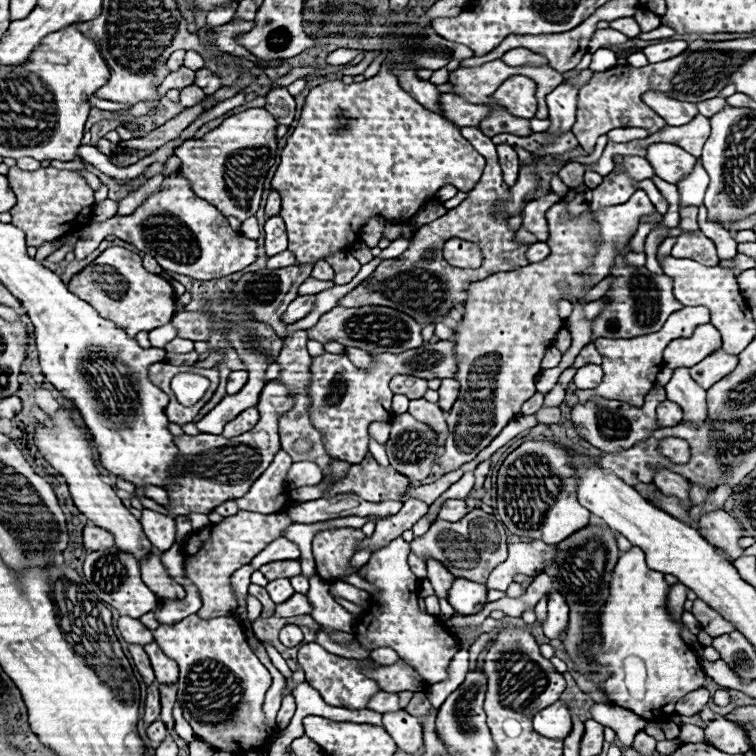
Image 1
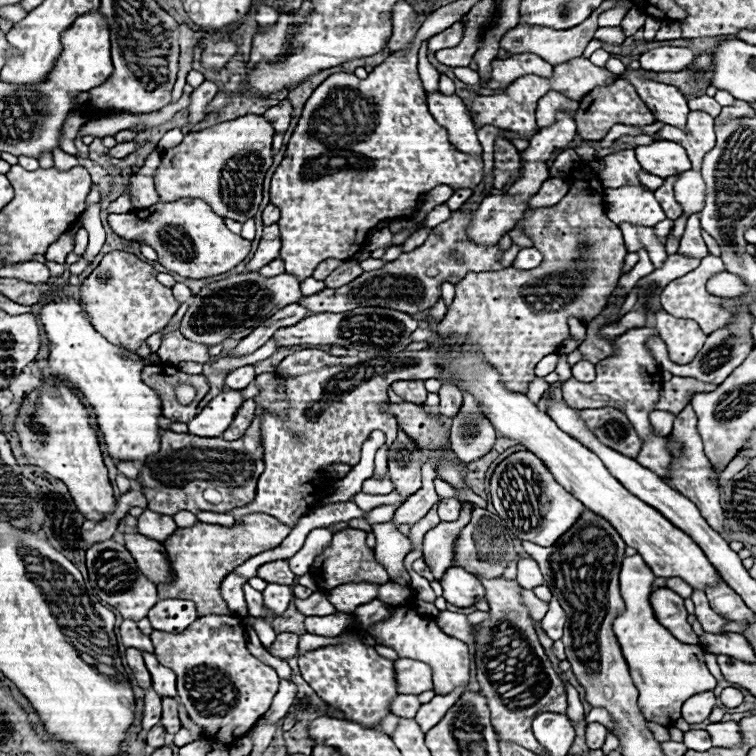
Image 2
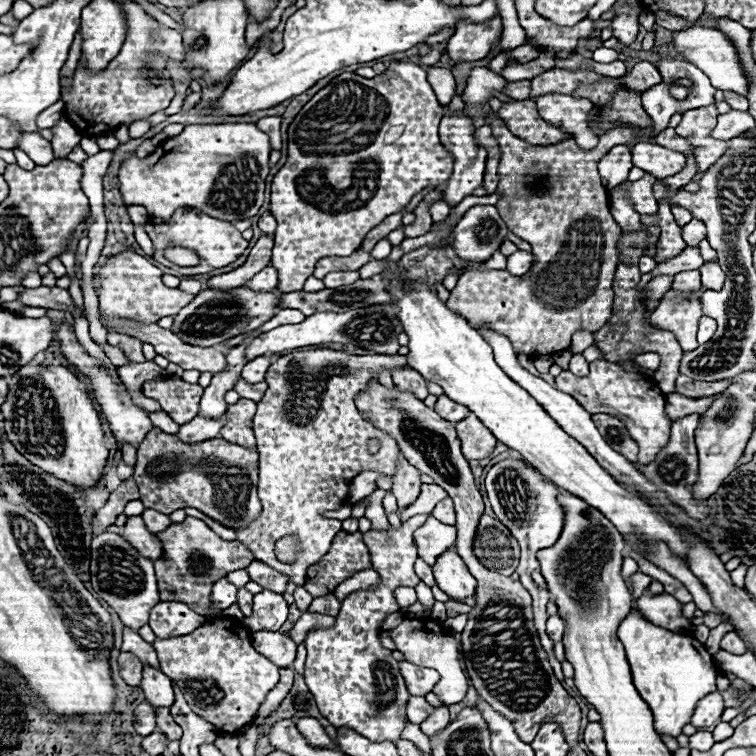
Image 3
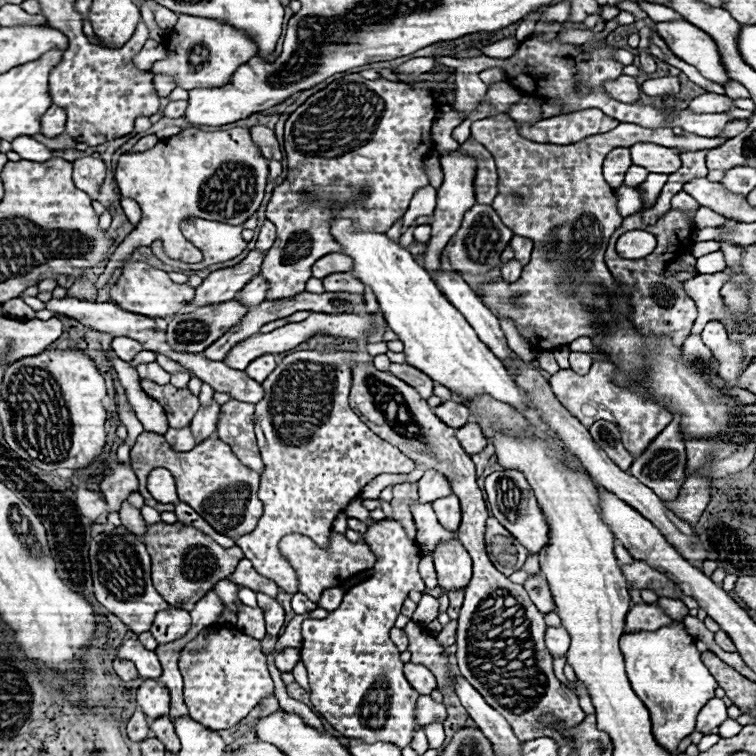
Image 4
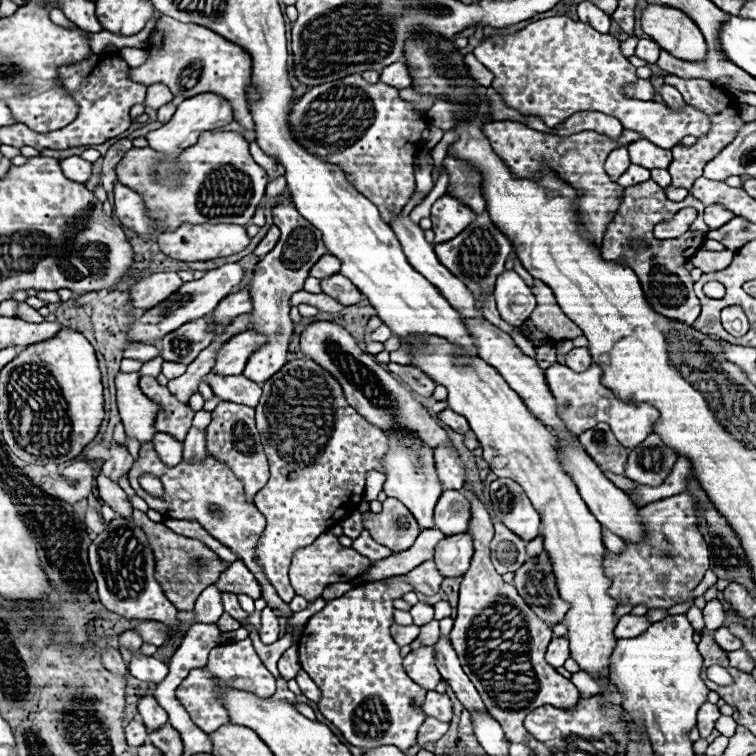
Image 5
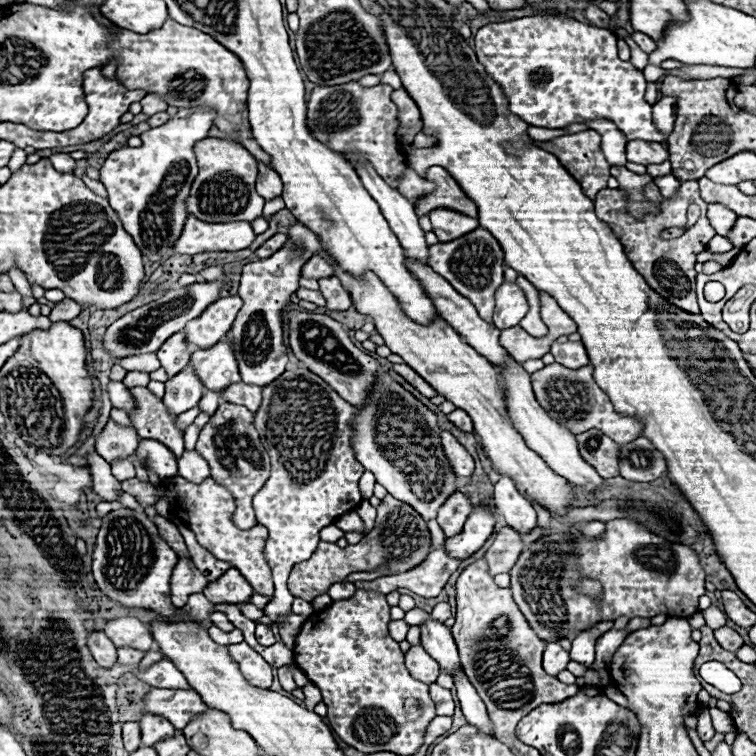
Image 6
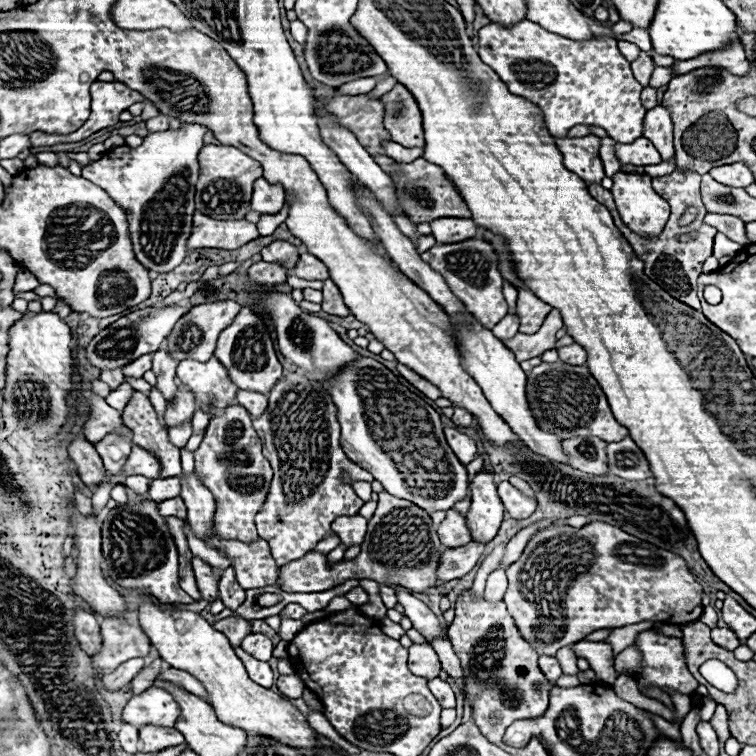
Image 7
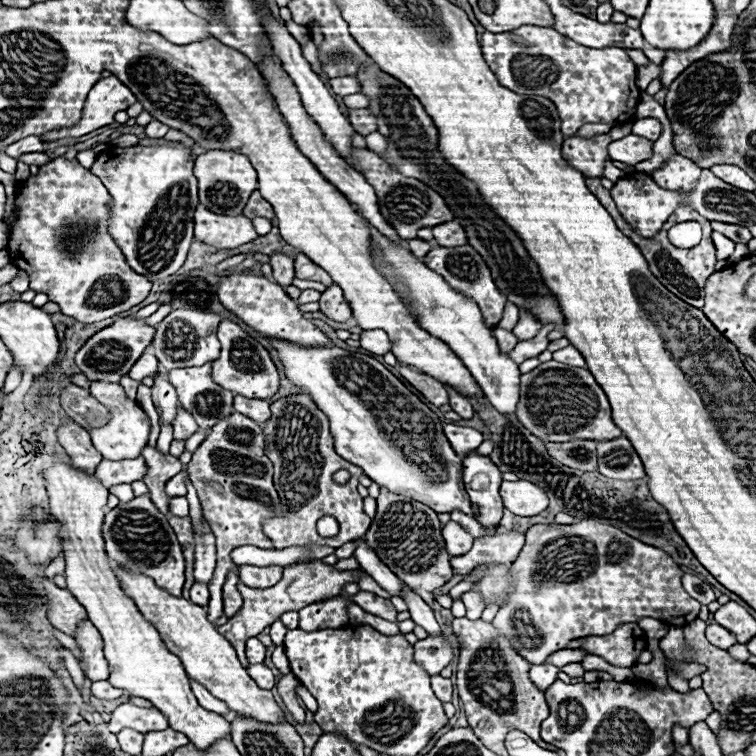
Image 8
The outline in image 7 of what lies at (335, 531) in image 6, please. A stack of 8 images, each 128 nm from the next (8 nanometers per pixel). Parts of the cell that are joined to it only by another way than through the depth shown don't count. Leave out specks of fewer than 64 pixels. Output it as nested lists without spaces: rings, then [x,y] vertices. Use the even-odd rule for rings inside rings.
[[[328,534],[324,540],[320,540],[320,542],[316,544],[316,548],[314,548],[314,550],[328,554],[328,552],[332,552],[338,544],[340,544],[340,538],[338,538],[336,534]]]

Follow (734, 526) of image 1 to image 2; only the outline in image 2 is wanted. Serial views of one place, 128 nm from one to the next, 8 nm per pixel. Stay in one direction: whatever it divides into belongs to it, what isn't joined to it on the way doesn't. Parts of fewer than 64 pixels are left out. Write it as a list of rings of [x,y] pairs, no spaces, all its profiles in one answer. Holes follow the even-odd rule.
[[[691,403],[686,404],[686,408],[676,416],[674,420],[674,430],[672,436],[676,438],[676,442],[682,442],[684,450],[680,458],[674,458],[670,462],[670,476],[664,480],[668,482],[668,486],[672,486],[674,490],[680,490],[680,494],[684,494],[686,498],[690,498],[700,514],[706,518],[706,522],[716,530],[716,532],[724,532],[724,522],[726,522],[726,512],[720,506],[720,486],[716,482],[716,470],[712,468],[712,464],[708,462],[708,458],[704,456],[704,448],[702,448],[702,438],[698,434],[698,418],[694,414]]]

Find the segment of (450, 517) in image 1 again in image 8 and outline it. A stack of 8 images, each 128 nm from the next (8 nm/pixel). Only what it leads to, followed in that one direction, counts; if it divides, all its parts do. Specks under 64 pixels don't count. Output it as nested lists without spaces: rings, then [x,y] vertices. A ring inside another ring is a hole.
[[[450,520],[442,526],[442,536],[444,536],[444,542],[446,542],[446,550],[450,556],[456,556],[456,554],[466,554],[470,548],[472,548],[472,534],[466,532],[466,528],[462,528],[458,522]]]

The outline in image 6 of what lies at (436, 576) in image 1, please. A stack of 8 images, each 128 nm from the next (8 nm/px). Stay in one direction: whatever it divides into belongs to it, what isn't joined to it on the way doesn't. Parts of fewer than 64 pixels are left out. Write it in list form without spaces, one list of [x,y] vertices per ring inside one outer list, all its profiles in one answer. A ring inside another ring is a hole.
[[[380,372],[380,382],[368,396],[368,404],[360,408],[352,430],[356,432],[352,442],[356,458],[376,476],[376,482],[394,498],[410,504],[426,522],[436,518],[448,494],[456,492],[456,476],[442,452],[440,436],[436,434],[436,414],[386,372]]]

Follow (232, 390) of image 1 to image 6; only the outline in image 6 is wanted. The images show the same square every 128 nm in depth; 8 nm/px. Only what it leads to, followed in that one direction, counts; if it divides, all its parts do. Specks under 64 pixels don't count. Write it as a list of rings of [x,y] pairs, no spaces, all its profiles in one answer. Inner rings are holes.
[[[296,222],[288,226],[288,240],[278,252],[274,252],[270,258],[250,262],[244,266],[238,290],[240,298],[244,298],[244,306],[236,316],[232,330],[228,332],[228,338],[232,338],[236,350],[242,382],[268,386],[268,382],[276,380],[284,372],[284,366],[288,364],[288,348],[284,346],[282,336],[284,334],[282,312],[288,306],[290,296],[300,288],[298,280],[304,264],[320,250],[322,246],[318,236],[306,226],[300,226]]]

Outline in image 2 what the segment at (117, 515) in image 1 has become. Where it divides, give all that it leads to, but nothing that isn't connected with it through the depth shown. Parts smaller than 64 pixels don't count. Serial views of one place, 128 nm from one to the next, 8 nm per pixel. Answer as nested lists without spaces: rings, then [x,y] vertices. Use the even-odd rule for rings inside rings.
[[[48,380],[48,384],[54,386],[44,386],[38,402],[28,398],[22,404],[22,410],[14,422],[20,444],[32,464],[44,468],[50,476],[68,486],[76,508],[86,520],[100,522],[116,512],[116,498],[112,494],[108,470],[102,462],[98,436],[88,424],[88,410],[80,398],[60,380]]]

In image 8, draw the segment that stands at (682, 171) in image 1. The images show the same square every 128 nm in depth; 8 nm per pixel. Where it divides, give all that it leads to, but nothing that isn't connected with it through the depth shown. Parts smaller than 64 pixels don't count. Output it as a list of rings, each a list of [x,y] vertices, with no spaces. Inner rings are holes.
[[[630,134],[630,136],[624,136],[620,140],[614,140],[608,146],[608,154],[610,154],[612,160],[636,166],[638,162],[644,162],[644,160],[652,158],[654,152],[652,152],[652,142],[650,140]]]

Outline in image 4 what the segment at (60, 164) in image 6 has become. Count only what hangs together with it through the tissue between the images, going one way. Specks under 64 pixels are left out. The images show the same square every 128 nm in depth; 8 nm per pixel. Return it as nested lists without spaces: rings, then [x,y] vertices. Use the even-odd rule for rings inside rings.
[[[86,156],[86,158],[78,158],[72,162],[74,164],[74,184],[84,190],[86,194],[92,196],[92,200],[98,198],[100,192],[100,184],[104,182],[106,176],[106,164],[102,158],[94,158],[94,156]]]

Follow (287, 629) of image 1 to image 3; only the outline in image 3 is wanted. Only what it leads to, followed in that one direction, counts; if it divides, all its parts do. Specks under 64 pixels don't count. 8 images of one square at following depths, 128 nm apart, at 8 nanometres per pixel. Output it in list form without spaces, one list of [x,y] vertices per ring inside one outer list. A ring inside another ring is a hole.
[[[252,632],[252,646],[278,668],[292,666],[296,658],[296,642],[280,632]]]

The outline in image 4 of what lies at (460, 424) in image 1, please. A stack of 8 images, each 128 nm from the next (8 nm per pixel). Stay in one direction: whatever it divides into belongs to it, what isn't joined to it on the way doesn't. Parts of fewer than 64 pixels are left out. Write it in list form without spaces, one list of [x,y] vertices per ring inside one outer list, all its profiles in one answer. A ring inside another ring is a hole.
[[[496,114],[496,116],[488,116],[484,120],[472,122],[472,136],[492,152],[496,166],[498,166],[498,194],[492,202],[492,208],[500,214],[502,222],[514,234],[530,238],[534,242],[532,258],[524,266],[518,282],[504,282],[502,278],[496,278],[494,282],[482,282],[478,288],[472,288],[472,290],[496,316],[510,318],[516,324],[520,336],[528,344],[532,344],[534,348],[540,348],[540,350],[552,350],[558,346],[566,346],[580,336],[598,334],[600,328],[596,326],[596,312],[598,312],[600,322],[604,322],[604,324],[610,322],[608,292],[612,290],[614,278],[606,266],[604,254],[606,254],[610,236],[622,222],[622,216],[618,214],[618,208],[616,208],[616,194],[606,184],[606,180],[602,176],[602,162],[604,162],[608,150],[614,150],[616,146],[630,148],[636,142],[654,142],[654,144],[662,144],[666,148],[674,148],[678,152],[708,150],[708,148],[720,144],[718,136],[706,138],[706,136],[698,136],[698,134],[690,136],[686,132],[682,136],[676,136],[670,128],[650,130],[650,128],[642,128],[642,126],[636,126],[630,122],[620,122],[608,134],[594,134],[592,138],[584,138],[572,146],[544,146],[540,142],[528,142],[526,138],[520,138],[520,134],[516,132],[514,120],[508,114]],[[734,118],[734,120],[730,120],[730,122],[722,128],[720,134],[724,134],[726,140],[730,140],[730,138],[734,138],[736,134],[740,134],[746,126],[748,126],[748,120],[746,120],[746,118]],[[552,236],[556,240],[556,244],[552,250],[548,250],[546,244],[552,240]],[[470,420],[466,426],[458,428],[456,438],[460,440],[462,448],[464,448],[470,456],[472,456],[472,454],[480,454],[480,452],[488,446],[488,438],[482,434],[480,426],[478,426],[474,420]]]

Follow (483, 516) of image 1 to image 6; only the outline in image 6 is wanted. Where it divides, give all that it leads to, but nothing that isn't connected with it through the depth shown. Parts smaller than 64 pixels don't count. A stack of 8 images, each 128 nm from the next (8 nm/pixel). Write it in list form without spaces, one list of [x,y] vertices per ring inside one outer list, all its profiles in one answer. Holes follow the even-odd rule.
[[[502,528],[496,534],[494,544],[486,552],[488,560],[488,570],[492,576],[500,572],[510,572],[512,566],[516,564],[516,558],[522,554],[524,544],[520,540],[520,534],[512,528]]]

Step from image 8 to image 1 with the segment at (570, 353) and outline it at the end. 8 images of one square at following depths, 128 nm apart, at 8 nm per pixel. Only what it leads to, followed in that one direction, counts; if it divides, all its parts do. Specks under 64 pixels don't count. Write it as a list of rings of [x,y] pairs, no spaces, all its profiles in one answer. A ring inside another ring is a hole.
[[[586,364],[582,368],[576,370],[576,376],[574,376],[574,384],[580,388],[580,390],[592,390],[600,384],[602,380],[602,368],[596,366],[596,364]]]

